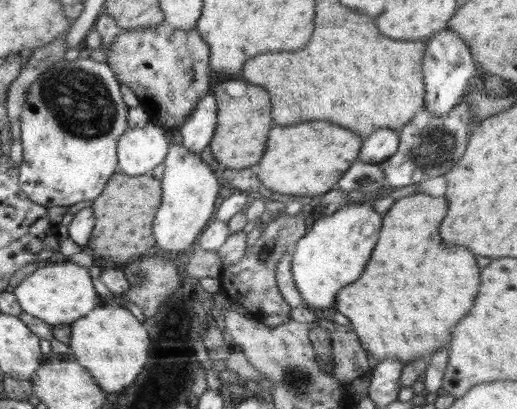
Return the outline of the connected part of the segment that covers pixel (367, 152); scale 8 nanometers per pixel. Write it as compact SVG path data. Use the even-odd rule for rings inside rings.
M380 128L363 140L357 158L366 164L386 162L399 145L399 133L392 128Z

